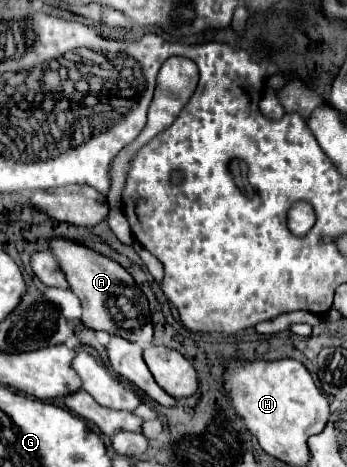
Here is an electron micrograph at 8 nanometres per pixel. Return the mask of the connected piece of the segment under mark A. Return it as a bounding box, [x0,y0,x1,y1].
[49,238,153,342]

